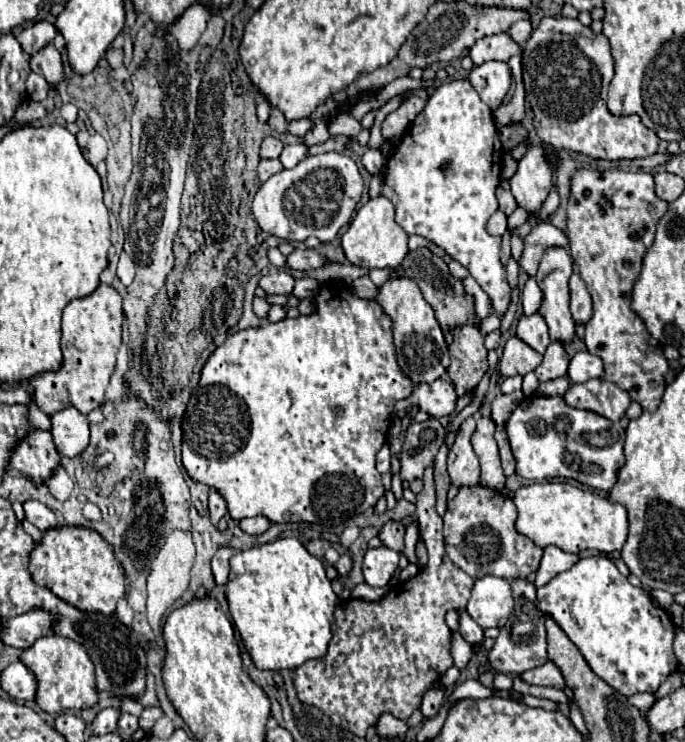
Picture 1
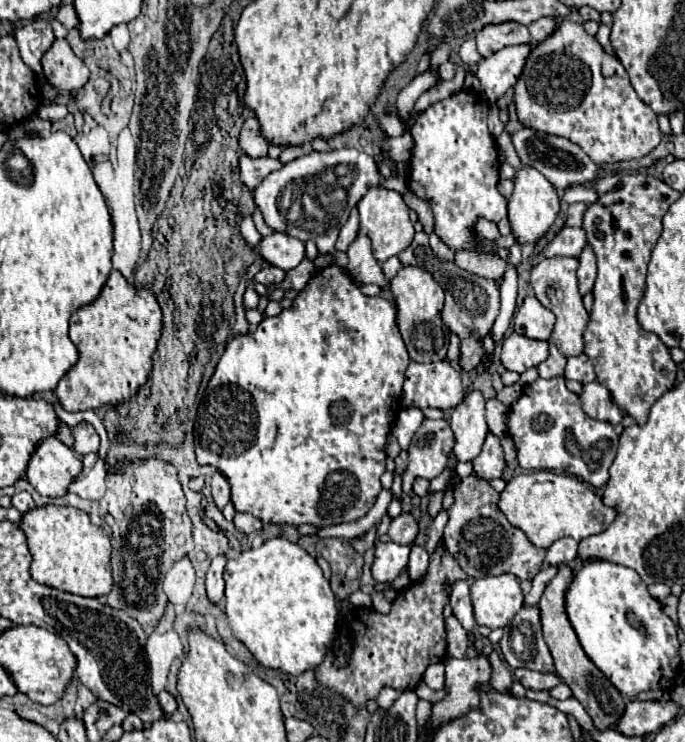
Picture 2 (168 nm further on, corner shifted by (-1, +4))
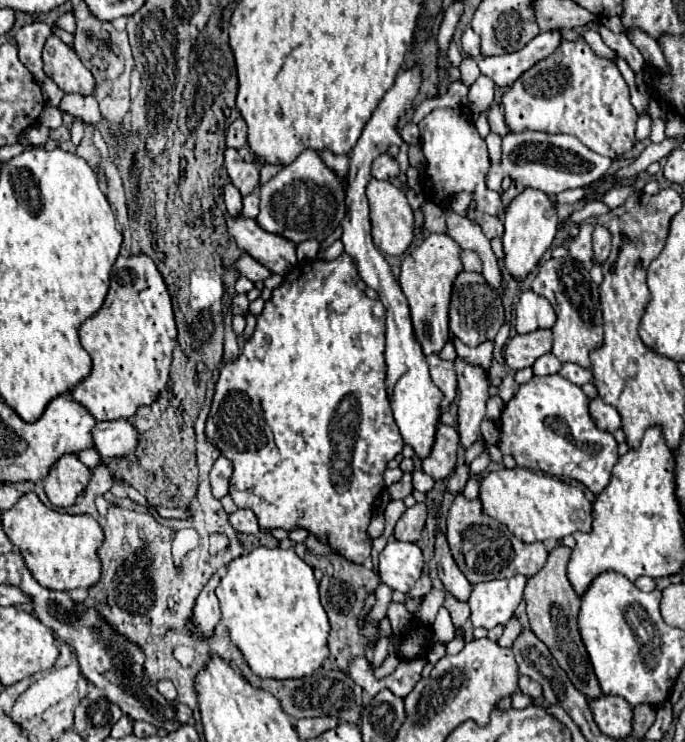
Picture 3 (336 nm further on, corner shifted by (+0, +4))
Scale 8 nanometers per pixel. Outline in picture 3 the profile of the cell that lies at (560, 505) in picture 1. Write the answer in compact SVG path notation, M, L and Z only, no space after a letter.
M515 467L489 473L481 481L479 497L483 501L483 511L507 525L509 531L525 543L547 539L561 541L565 535L577 531L589 533L593 529L593 503L585 497L583 489L531 469Z

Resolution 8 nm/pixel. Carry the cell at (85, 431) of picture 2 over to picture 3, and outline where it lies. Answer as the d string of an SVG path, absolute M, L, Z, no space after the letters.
M119 419L119 421L99 421L91 435L93 435L93 449L103 459L127 455L137 445L137 431L125 419Z

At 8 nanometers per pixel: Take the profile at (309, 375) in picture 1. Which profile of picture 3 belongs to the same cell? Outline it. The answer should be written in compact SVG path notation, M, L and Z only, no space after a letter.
M341 253L333 261L311 261L297 265L283 281L279 289L273 291L271 301L265 303L263 313L257 317L257 327L253 335L249 337L245 349L239 357L227 361L221 369L221 375L215 385L215 395L211 403L211 411L205 423L205 435L211 445L219 449L223 457L227 457L233 465L233 477L231 477L231 489L229 495L241 509L251 509L257 515L257 521L263 529L275 529L283 527L287 531L293 529L307 529L309 533L317 535L321 541L329 543L333 549L339 551L339 555L347 557L349 561L363 563L369 557L371 541L367 537L367 525L373 515L373 501L375 497L385 491L383 471L387 463L401 453L403 449L403 437L399 433L399 427L395 425L395 419L391 417L391 403L387 401L387 363L385 363L385 317L387 309L379 299L369 299L363 289L355 283L357 269L347 253Z

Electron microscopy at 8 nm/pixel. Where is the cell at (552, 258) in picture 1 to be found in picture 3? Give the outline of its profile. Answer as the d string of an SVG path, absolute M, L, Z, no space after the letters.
M549 259L539 267L537 277L533 279L533 291L541 297L545 297L555 313L557 323L553 325L553 355L559 361L571 361L585 369L591 367L589 351L603 341L603 319L601 319L601 307L599 299L593 297L593 281L589 275L589 269L575 259Z

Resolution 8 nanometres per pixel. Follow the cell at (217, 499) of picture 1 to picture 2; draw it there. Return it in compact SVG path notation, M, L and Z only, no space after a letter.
M216 471L212 477L212 495L218 509L224 509L224 505L230 501L230 483L220 471Z

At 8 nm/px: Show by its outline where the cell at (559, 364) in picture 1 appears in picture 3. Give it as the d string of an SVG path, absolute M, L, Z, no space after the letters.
M547 353L547 355L543 355L543 357L539 357L539 359L535 361L533 373L535 373L535 375L553 375L553 373L559 373L561 365L563 365L563 363L561 363L553 353Z

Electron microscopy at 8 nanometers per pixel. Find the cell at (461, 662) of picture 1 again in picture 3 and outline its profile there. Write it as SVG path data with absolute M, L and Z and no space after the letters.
M447 593L445 607L447 607L447 611L451 613L451 619L453 619L455 629L461 629L461 627L465 625L465 621L469 619L469 605L467 605L467 603L461 603L461 601L457 601L457 599L453 599L453 597Z

